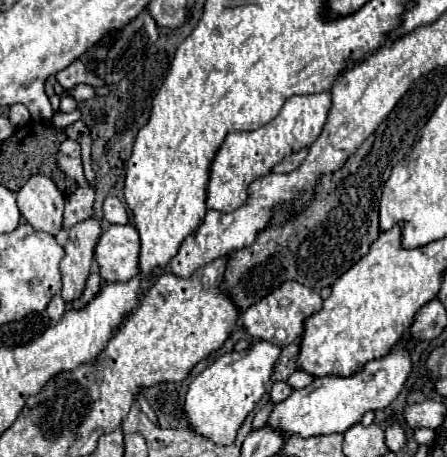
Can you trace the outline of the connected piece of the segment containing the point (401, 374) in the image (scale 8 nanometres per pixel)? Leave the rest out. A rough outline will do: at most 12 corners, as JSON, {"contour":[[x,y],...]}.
{"contour":[[411,343],[349,377],[317,377],[277,403],[281,435],[345,433],[385,409],[411,371]]}

